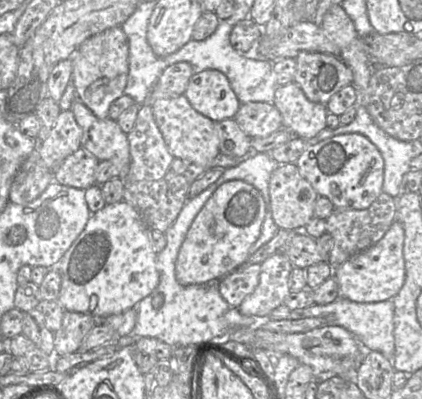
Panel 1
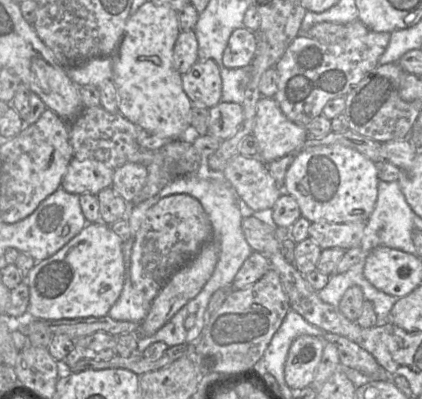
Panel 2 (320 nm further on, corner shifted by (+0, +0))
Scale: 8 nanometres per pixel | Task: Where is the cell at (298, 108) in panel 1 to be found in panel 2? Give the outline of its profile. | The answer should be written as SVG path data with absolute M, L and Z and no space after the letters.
M266 97L257 103L252 135L259 146L258 157L266 164L302 150L310 137L307 127L290 121L275 98Z

